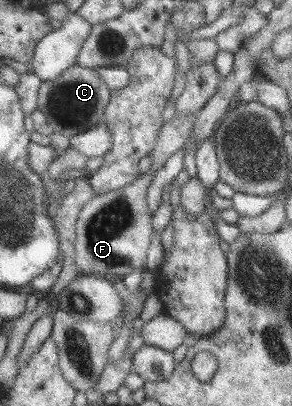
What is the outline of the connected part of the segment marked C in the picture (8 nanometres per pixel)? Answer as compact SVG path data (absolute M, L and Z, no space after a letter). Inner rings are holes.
M79 65L68 68L55 80L44 81L40 88L39 109L46 114L51 128L68 138L86 133L103 122L112 89L100 77L98 69Z

